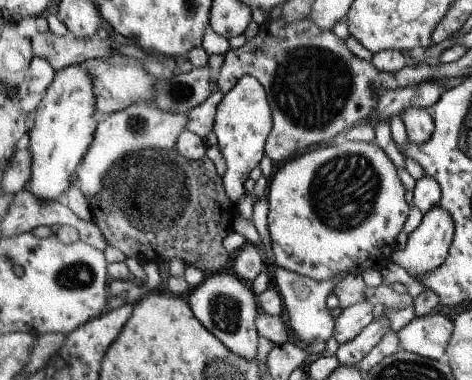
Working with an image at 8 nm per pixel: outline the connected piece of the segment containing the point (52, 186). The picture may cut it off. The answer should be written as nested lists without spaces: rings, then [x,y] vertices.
[[[72,64],[54,72],[50,85],[44,90],[40,102],[32,111],[30,129],[27,133],[30,151],[30,179],[26,181],[24,189],[28,189],[40,201],[61,201],[63,194],[70,187],[69,177],[75,174],[75,169],[82,160],[82,155],[93,140],[93,133],[97,126],[94,120],[95,101],[93,96],[92,78],[79,64]]]

